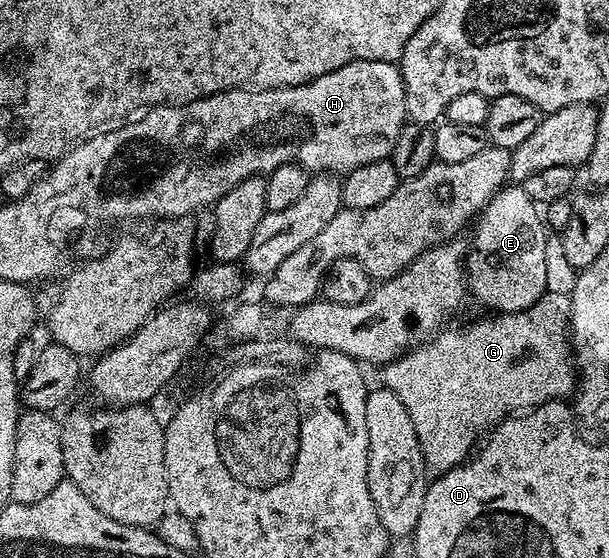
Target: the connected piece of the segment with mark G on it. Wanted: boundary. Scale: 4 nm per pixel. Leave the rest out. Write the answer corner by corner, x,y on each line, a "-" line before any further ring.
547,290
531,308
522,312
495,314
492,318
482,319
463,331
443,330
433,339
410,348
381,368
381,386
404,401
404,409
408,409
408,417
412,417
412,425
416,425
422,456
431,472
451,471
453,467
465,463
480,436
515,410
514,383
526,383
527,389
534,391
538,403
561,400
575,390
576,368
568,338
570,297
565,290

